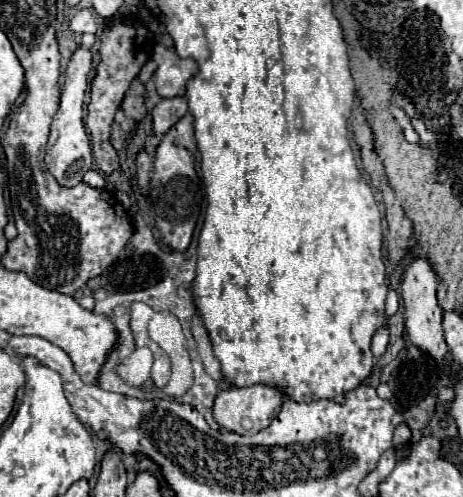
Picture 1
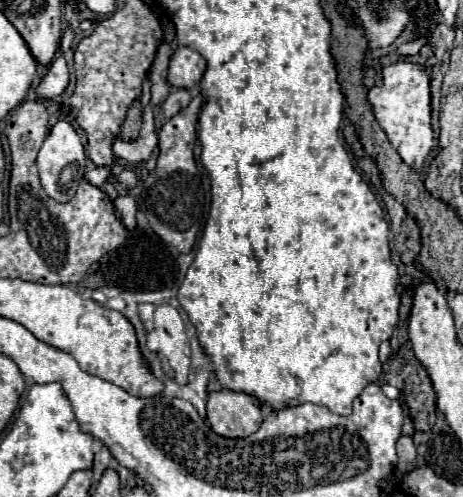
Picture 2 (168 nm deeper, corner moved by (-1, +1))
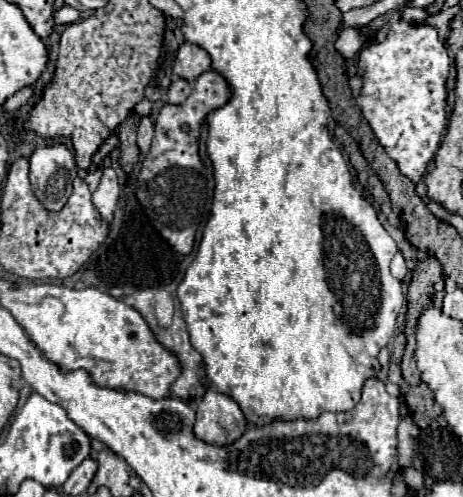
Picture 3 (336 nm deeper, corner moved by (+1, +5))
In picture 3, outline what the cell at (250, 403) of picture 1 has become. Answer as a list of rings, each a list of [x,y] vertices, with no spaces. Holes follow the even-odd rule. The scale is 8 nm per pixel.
[[[208,389],[196,411],[194,435],[210,445],[230,445],[246,431],[246,419],[238,403],[214,389]]]

